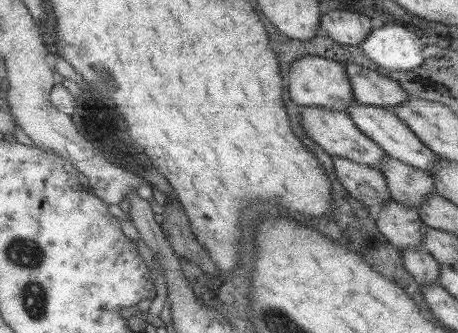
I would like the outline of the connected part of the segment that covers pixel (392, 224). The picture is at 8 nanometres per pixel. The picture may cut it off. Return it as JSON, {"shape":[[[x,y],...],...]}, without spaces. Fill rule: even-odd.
{"shape":[[[388,199],[381,206],[375,225],[384,239],[400,250],[410,250],[422,245],[425,224],[416,210],[395,200]]]}

